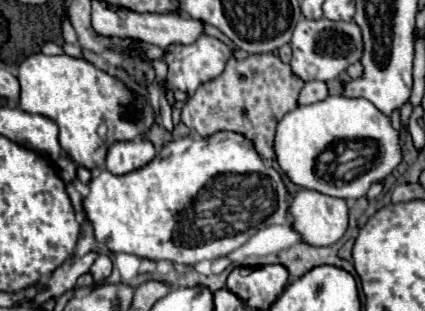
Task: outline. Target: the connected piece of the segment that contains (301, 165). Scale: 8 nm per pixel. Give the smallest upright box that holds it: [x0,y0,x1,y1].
[274,96,402,200]

